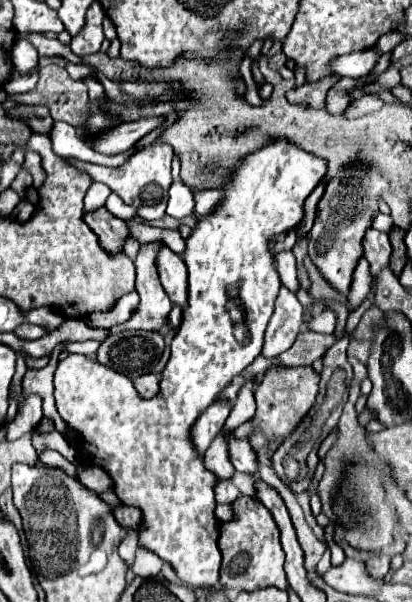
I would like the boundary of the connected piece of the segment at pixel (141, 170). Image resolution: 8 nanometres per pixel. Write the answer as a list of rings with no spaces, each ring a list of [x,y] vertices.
[[[149,144],[143,150],[139,150],[137,154],[133,154],[123,166],[119,168],[105,168],[105,166],[97,166],[97,164],[89,164],[89,162],[81,162],[75,158],[67,160],[69,164],[73,164],[75,168],[81,168],[85,172],[89,172],[93,176],[95,182],[103,182],[107,184],[113,192],[117,192],[125,204],[135,206],[137,208],[137,218],[141,220],[157,220],[165,216],[165,206],[167,206],[167,190],[173,182],[171,178],[171,162],[173,162],[173,148],[169,148],[167,144]]]

